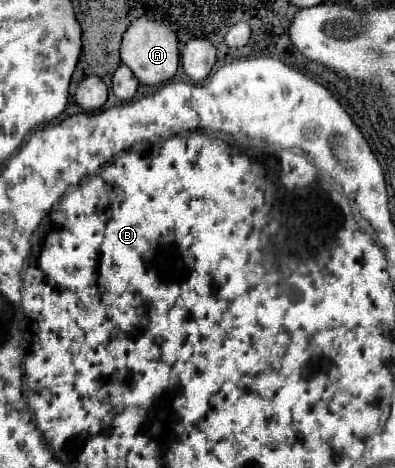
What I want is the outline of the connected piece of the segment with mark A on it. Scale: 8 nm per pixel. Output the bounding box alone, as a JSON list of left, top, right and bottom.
[121,17,179,87]

